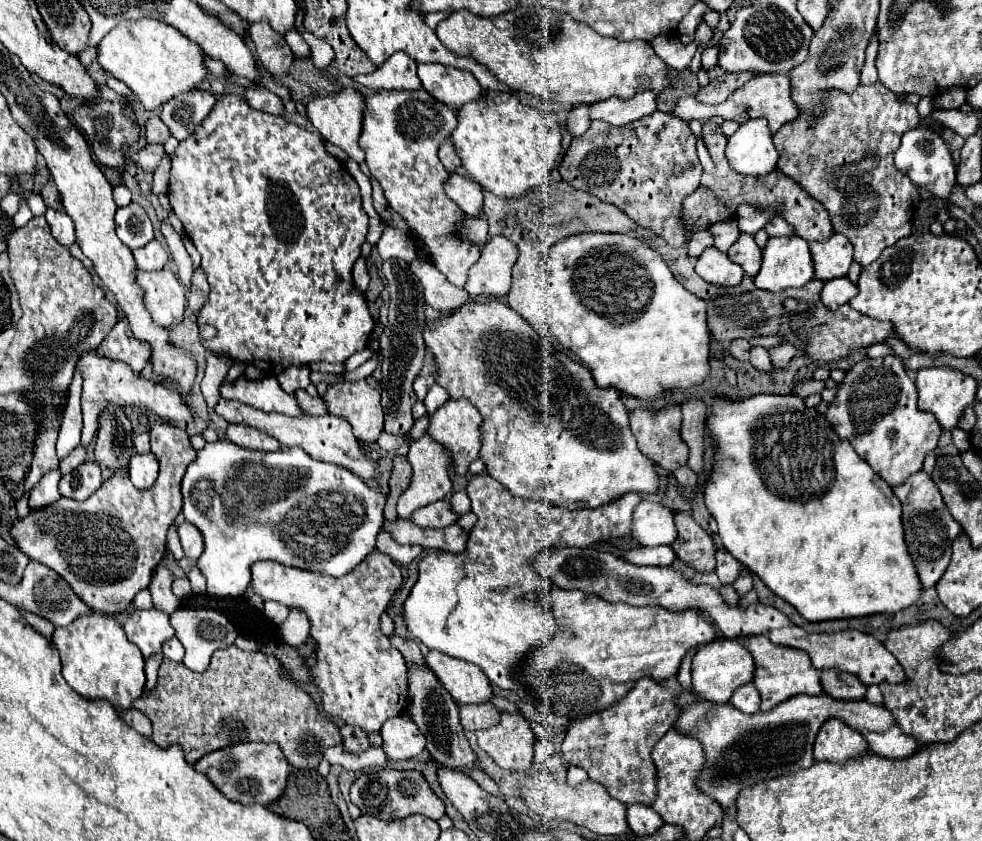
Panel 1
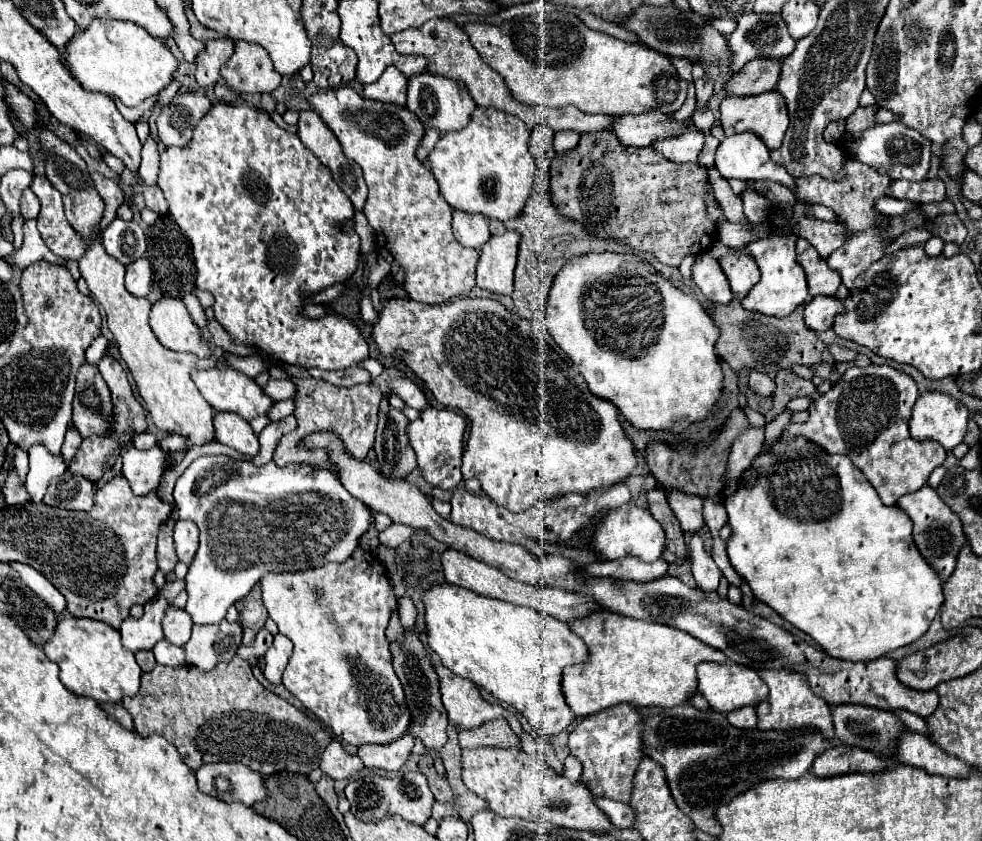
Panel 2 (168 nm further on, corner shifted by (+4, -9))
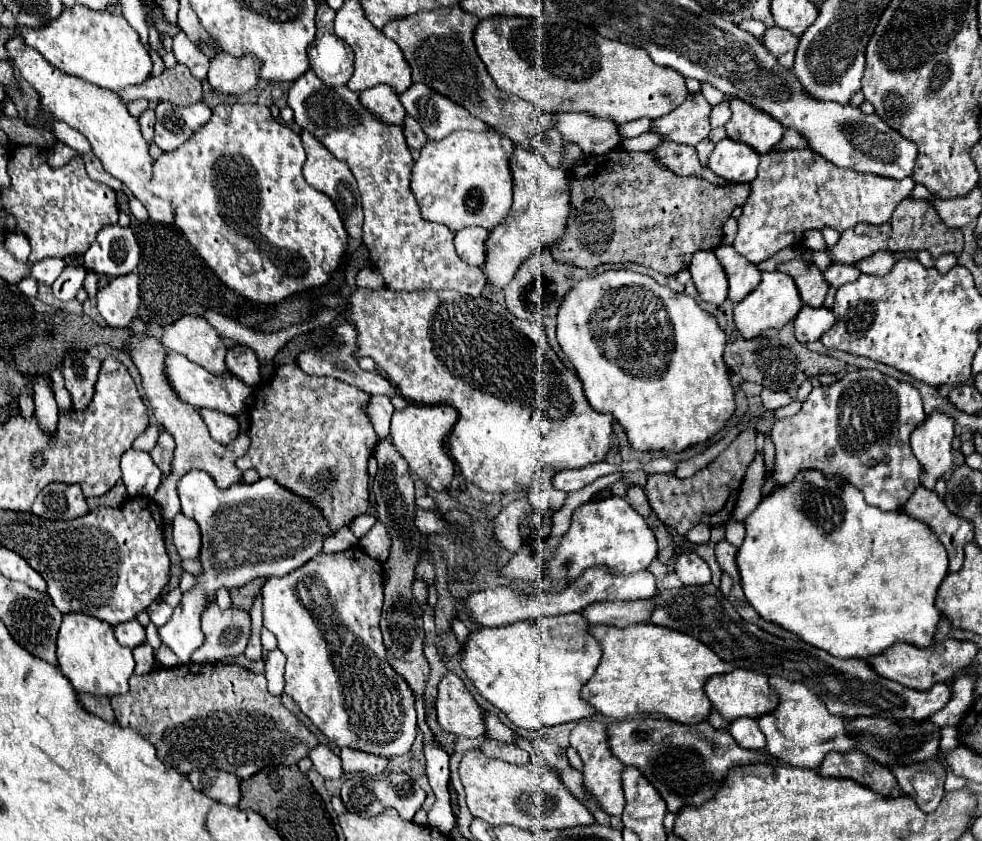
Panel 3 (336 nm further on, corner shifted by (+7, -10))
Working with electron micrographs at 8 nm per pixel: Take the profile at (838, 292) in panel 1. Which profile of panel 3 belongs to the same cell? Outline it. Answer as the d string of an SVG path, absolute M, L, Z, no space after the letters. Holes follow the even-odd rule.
M803 306L793 324L795 324L797 342L807 344L807 342L819 340L821 334L825 334L825 330L835 324L835 316L829 308L823 308L823 306L821 308Z

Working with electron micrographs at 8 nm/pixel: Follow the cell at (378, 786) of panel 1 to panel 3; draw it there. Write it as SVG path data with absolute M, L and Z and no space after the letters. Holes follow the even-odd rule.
M391 772L383 780L371 780L363 776L353 776L345 780L341 788L341 800L349 812L361 812L365 816L379 816L385 808L395 808L401 818L413 820L415 812L421 808L425 800L425 792L405 772Z

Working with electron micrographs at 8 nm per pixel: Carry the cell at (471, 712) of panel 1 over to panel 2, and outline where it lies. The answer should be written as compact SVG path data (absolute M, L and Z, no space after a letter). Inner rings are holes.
M502 719L486 721L478 729L460 729L460 747L474 749L474 747L518 747L518 737L512 733L510 725Z

